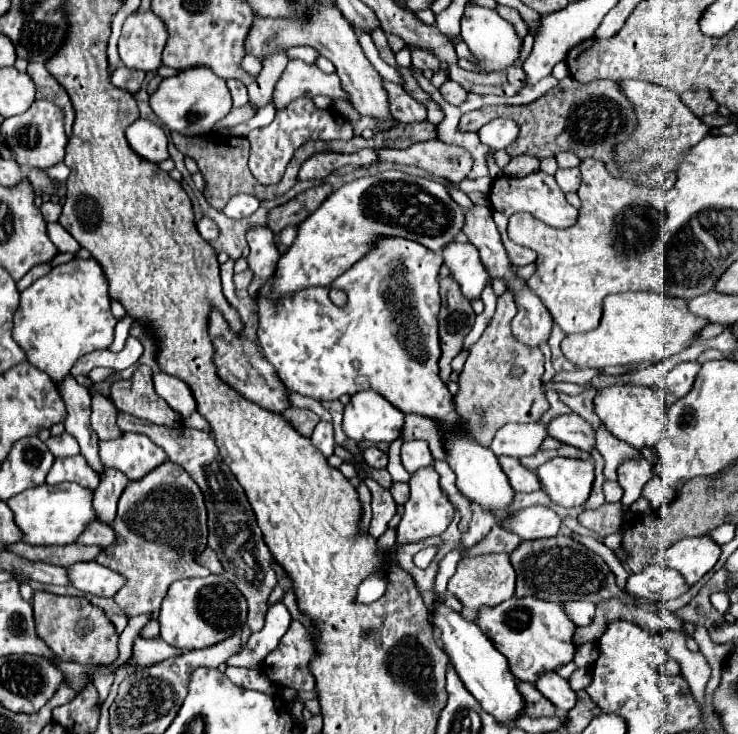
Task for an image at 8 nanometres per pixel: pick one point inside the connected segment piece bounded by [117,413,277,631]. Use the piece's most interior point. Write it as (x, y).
(234, 535)

